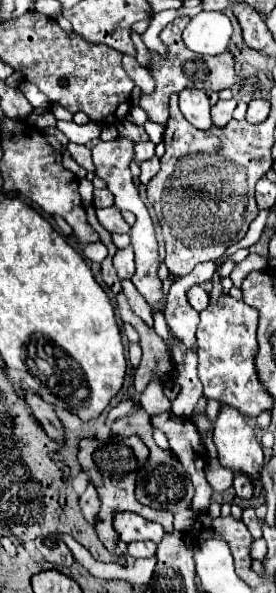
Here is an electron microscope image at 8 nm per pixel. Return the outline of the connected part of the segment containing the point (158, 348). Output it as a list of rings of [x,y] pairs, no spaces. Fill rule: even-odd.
[[[119,291],[119,293],[115,295],[115,299],[117,299],[117,305],[119,305],[119,315],[121,315],[121,319],[123,319],[125,323],[133,325],[135,331],[139,333],[139,337],[141,337],[143,359],[141,359],[141,365],[137,367],[137,371],[135,371],[135,391],[137,391],[137,395],[139,395],[139,393],[143,393],[143,389],[147,387],[147,383],[149,383],[155,375],[159,375],[161,381],[167,383],[169,377],[173,377],[175,365],[173,365],[173,359],[171,359],[171,353],[169,353],[171,349],[163,343],[163,339],[159,339],[159,335],[157,335],[151,327],[147,327],[147,325],[143,323],[143,319],[139,319],[139,317],[131,311],[131,307],[129,307],[127,297],[123,295],[123,291]]]

